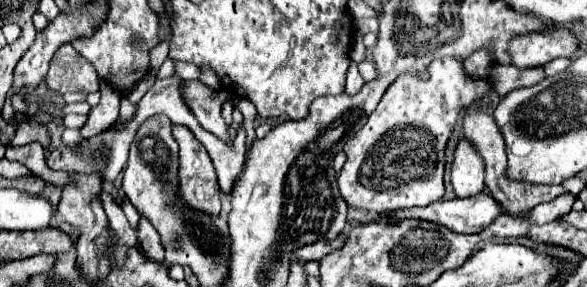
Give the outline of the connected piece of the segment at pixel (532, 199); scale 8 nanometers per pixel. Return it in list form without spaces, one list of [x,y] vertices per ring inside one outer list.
[[[469,107],[463,113],[463,129],[465,137],[471,139],[477,147],[477,151],[485,159],[485,185],[489,189],[489,195],[499,203],[503,213],[513,215],[513,217],[523,217],[527,215],[535,205],[539,203],[553,201],[557,195],[565,193],[561,185],[531,185],[531,183],[513,183],[505,177],[505,167],[507,167],[507,155],[505,155],[505,141],[501,137],[501,131],[495,123],[495,117],[489,111]]]

